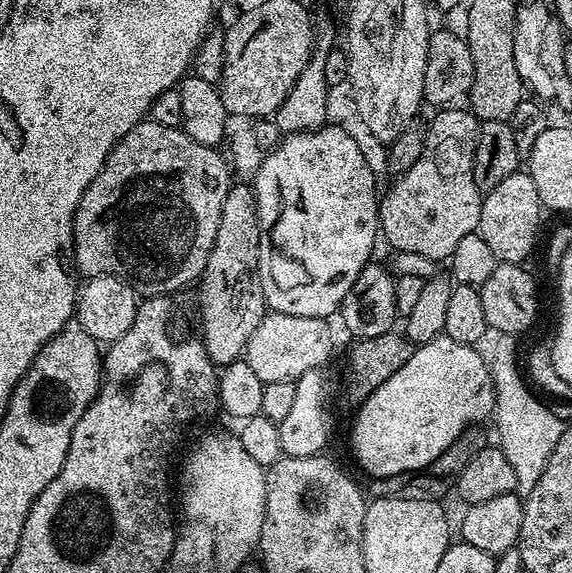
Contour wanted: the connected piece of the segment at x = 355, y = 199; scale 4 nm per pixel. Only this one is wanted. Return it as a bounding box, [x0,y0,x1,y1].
[251,122,378,318]

